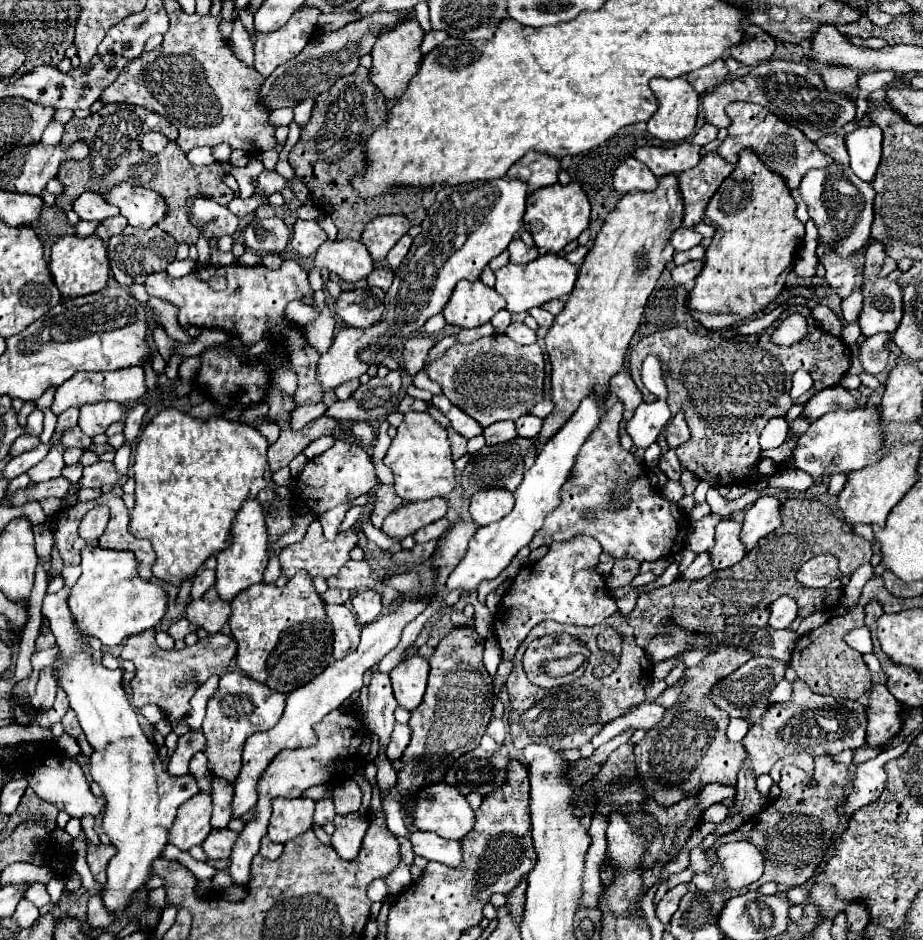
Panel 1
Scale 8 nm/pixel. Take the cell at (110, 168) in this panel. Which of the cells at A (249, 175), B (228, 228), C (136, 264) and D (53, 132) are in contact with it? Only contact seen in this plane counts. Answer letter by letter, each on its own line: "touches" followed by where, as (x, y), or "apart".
A: touches (220, 167)
B: touches (215, 201)
C: touches (168, 233)
D: touches (62, 134)

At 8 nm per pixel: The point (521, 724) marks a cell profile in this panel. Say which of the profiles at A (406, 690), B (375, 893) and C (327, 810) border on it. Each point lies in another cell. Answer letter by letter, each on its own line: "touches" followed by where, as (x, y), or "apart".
A: apart
B: apart
C: apart

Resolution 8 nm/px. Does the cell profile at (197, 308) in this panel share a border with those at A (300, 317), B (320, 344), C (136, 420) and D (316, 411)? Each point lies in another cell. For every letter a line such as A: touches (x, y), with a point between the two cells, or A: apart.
A: touches (288, 316)
B: touches (310, 343)
C: apart
D: touches (308, 403)

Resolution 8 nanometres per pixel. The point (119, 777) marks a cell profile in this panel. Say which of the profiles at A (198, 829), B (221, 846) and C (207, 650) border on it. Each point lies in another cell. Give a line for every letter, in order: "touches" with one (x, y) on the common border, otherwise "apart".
A: touches (176, 813)
B: apart
C: touches (130, 699)

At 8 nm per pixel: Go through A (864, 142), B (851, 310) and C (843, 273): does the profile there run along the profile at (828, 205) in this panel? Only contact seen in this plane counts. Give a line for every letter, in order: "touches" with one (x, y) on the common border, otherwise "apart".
A: touches (857, 176)
B: apart
C: touches (836, 251)

